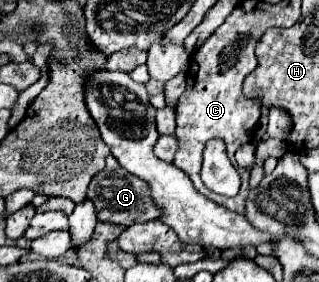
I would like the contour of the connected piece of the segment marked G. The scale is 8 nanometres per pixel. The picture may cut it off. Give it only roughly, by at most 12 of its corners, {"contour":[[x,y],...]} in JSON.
{"contour":[[121,166],[93,176],[97,220],[125,228],[161,210],[147,184]]}

